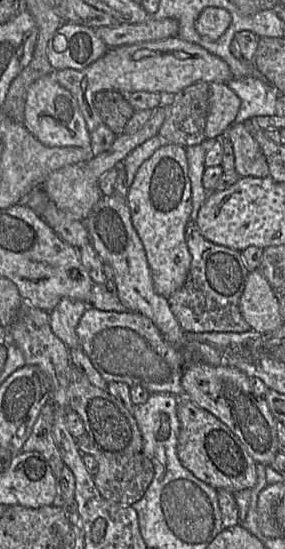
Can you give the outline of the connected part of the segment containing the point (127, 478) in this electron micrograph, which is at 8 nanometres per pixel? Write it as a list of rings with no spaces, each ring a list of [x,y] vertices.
[[[87,435],[76,439],[76,443],[82,454],[95,457],[98,463],[98,473],[93,477],[93,480],[104,499],[121,505],[132,505],[142,498],[154,477],[153,463],[143,452],[132,456],[107,457],[97,450]]]

